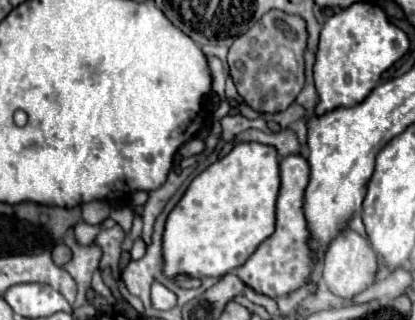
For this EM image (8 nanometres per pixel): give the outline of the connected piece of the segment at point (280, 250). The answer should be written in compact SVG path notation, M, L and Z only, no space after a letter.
M288 156L280 162L282 188L276 204L276 232L264 240L258 250L236 268L236 276L250 286L254 292L280 298L308 284L312 276L312 248L310 248L310 230L304 216L304 190L310 182L310 166L302 156Z

